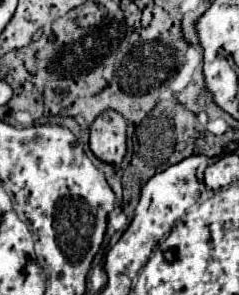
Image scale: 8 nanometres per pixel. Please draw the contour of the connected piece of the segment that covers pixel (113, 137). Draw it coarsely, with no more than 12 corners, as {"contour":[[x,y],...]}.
{"contour":[[113,109],[91,125],[91,151],[121,163],[127,121]]}

